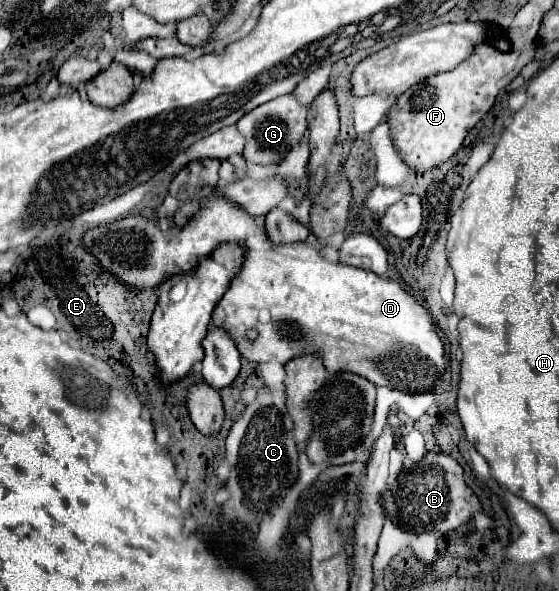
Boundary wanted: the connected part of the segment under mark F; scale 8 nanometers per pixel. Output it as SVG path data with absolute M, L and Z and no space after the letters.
M478 45L474 55L462 61L454 71L430 77L426 83L414 85L398 97L398 111L390 111L390 129L394 133L394 145L402 159L412 169L430 169L444 163L458 151L468 131L488 113L496 95L526 67L540 45L526 45L520 53L502 53L492 45Z

